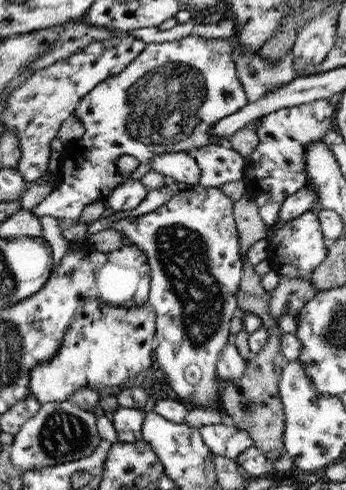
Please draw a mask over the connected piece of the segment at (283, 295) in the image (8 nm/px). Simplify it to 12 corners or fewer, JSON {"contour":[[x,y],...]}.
{"contour":[[279,277],[266,310],[294,316],[318,292],[308,279]]}

